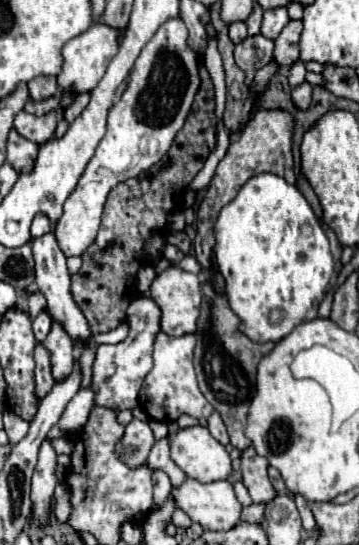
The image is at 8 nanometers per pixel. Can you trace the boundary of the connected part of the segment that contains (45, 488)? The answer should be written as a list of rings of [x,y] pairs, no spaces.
[[[49,438],[43,440],[41,448],[39,448],[39,462],[35,466],[33,472],[33,482],[31,482],[31,500],[33,500],[33,518],[39,524],[49,522],[49,502],[57,484],[57,476],[55,476],[55,468],[57,468],[57,452],[51,444]]]

